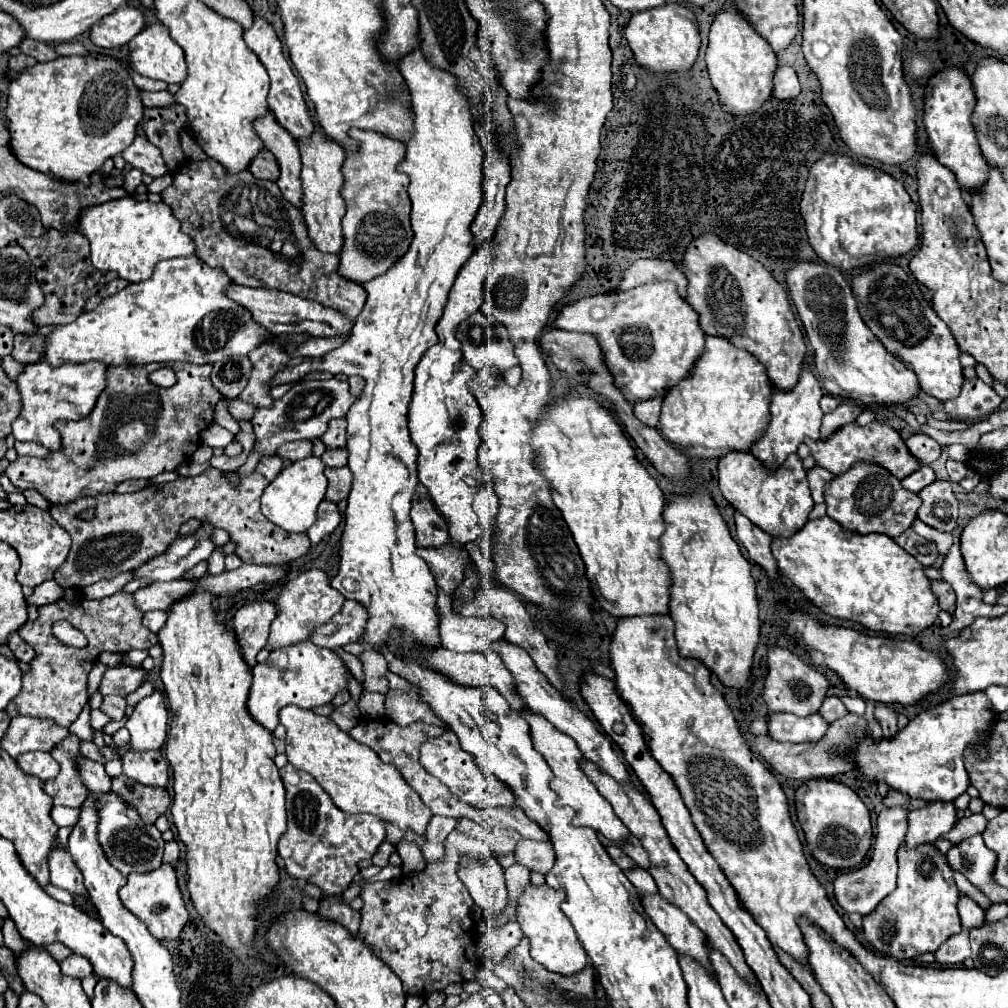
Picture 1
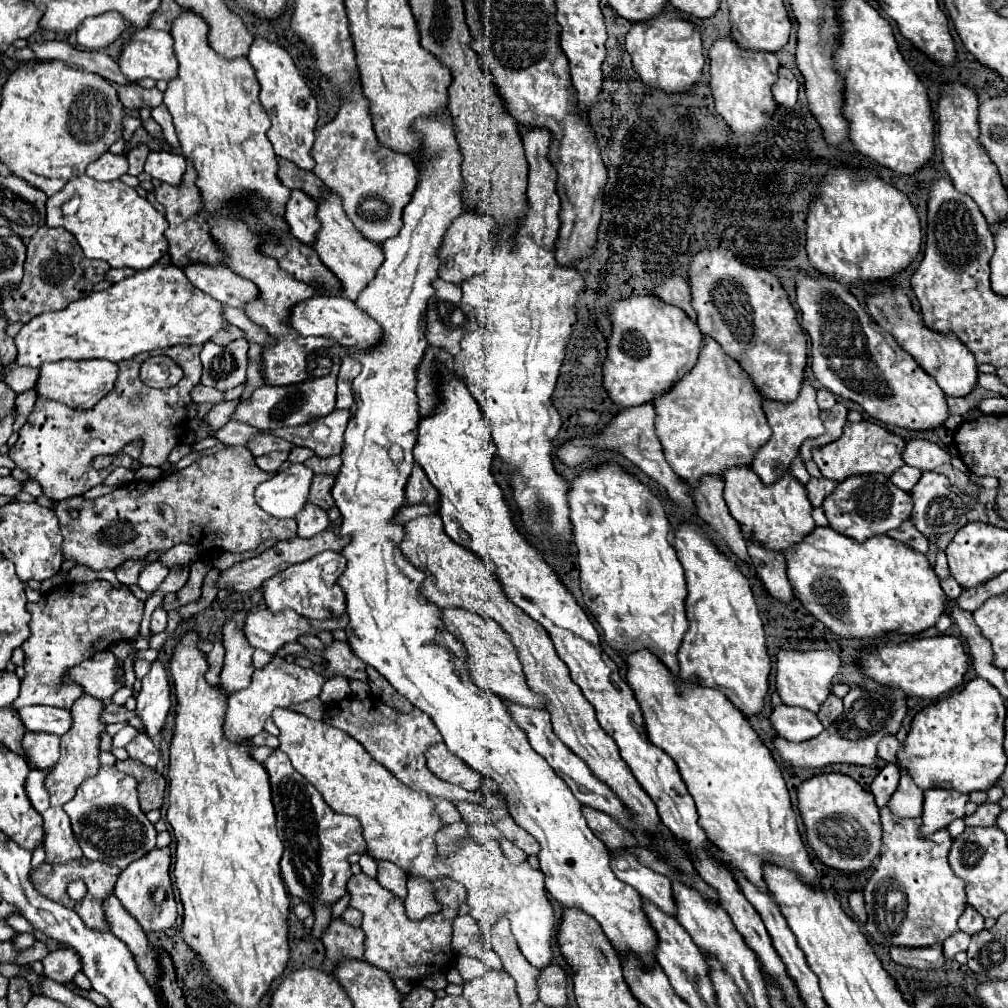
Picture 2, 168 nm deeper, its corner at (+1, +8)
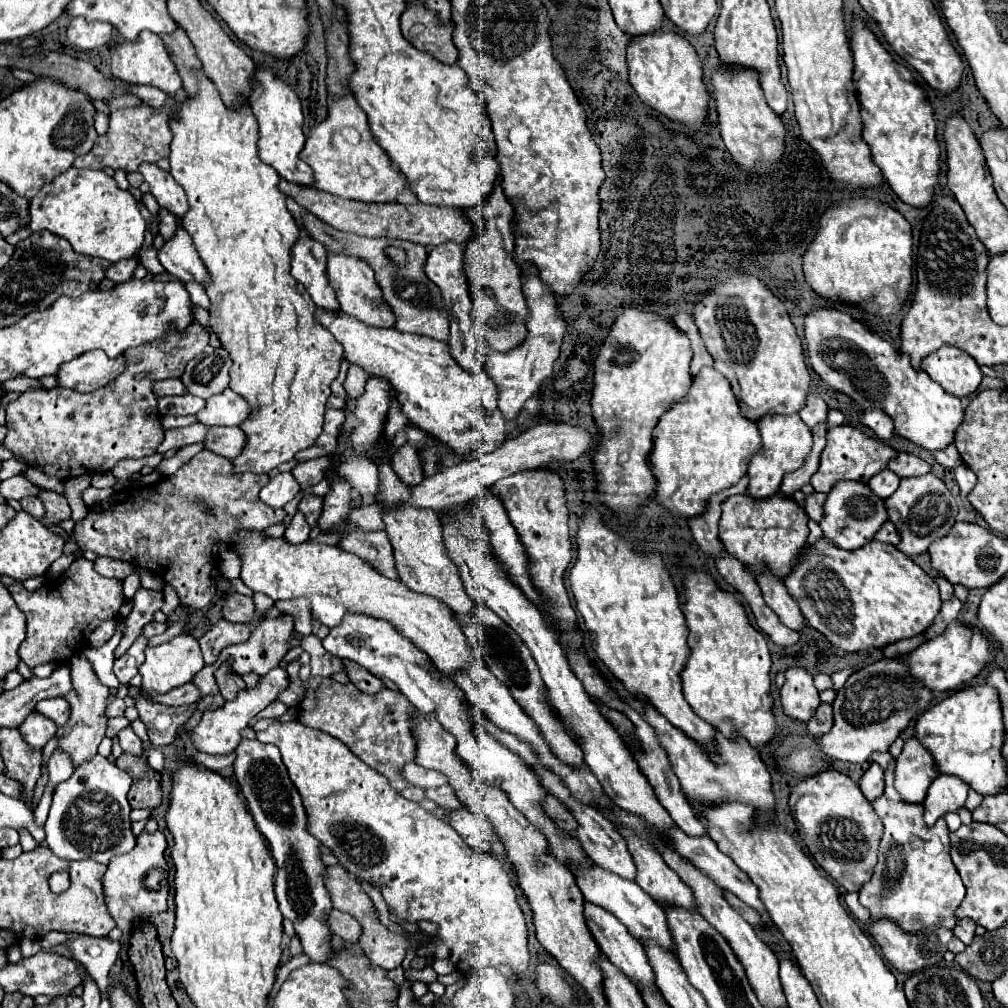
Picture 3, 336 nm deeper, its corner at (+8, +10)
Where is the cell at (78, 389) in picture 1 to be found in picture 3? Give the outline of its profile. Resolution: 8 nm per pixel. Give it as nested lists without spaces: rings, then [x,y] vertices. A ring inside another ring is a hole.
[[[100,350],[86,352],[70,362],[64,362],[56,374],[58,386],[72,388],[76,392],[88,394],[98,388],[104,388],[124,370],[124,356],[108,358]]]

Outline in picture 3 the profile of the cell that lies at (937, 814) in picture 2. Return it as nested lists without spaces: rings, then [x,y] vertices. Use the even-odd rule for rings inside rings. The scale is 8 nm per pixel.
[[[938,776],[932,780],[924,798],[924,822],[936,824],[936,820],[948,812],[956,812],[964,806],[968,786],[956,776]]]

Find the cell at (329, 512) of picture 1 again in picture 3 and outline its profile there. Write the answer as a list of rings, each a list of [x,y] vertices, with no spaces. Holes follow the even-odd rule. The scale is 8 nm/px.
[[[296,512],[294,518],[292,518],[292,524],[286,528],[284,532],[284,538],[290,542],[290,544],[300,544],[300,542],[306,542],[308,536],[310,536],[310,524],[304,520],[304,514]]]

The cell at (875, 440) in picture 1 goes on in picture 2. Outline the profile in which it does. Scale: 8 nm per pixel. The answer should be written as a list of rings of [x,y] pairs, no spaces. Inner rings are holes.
[[[847,422],[843,428],[843,434],[839,440],[813,450],[813,460],[819,466],[821,474],[829,480],[843,482],[849,476],[859,476],[859,474],[885,474],[891,476],[899,466],[903,466],[903,454],[905,450],[905,440],[887,432],[883,426],[873,424],[873,422]]]

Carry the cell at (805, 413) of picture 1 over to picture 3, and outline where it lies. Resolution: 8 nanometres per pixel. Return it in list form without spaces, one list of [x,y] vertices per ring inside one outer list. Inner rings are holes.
[[[798,414],[792,416],[762,416],[758,420],[760,436],[762,436],[762,448],[758,454],[752,456],[748,464],[748,494],[754,498],[766,498],[778,492],[780,482],[786,472],[792,472],[804,464],[804,458],[808,450],[812,448],[812,432],[810,428],[800,420]]]

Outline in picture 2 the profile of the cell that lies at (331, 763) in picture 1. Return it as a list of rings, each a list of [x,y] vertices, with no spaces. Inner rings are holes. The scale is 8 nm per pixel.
[[[279,708],[273,712],[273,722],[279,728],[279,748],[289,756],[293,768],[311,782],[323,796],[323,800],[333,808],[337,814],[349,814],[355,816],[361,822],[361,832],[365,838],[365,852],[373,860],[389,860],[397,864],[407,876],[411,878],[423,878],[427,882],[433,882],[437,878],[451,878],[467,888],[465,902],[469,904],[469,916],[475,918],[475,922],[481,928],[481,940],[485,946],[489,946],[491,928],[499,918],[507,918],[511,924],[511,932],[517,940],[517,946],[521,954],[537,968],[545,968],[551,962],[551,942],[553,942],[553,928],[555,928],[555,916],[553,906],[549,904],[545,896],[545,874],[541,870],[533,870],[527,862],[513,864],[499,848],[497,840],[479,840],[477,838],[463,838],[457,842],[457,852],[451,856],[441,856],[437,852],[435,834],[443,828],[443,822],[435,814],[435,804],[427,794],[413,792],[411,788],[403,786],[385,766],[375,762],[359,742],[355,742],[349,734],[343,734],[343,730],[335,730],[327,726],[321,720],[311,720],[305,714],[291,712],[287,708]]]

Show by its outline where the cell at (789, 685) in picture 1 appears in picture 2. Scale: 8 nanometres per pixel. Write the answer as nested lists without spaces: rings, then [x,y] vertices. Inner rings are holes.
[[[833,650],[823,652],[779,652],[777,656],[777,690],[787,706],[807,708],[819,712],[821,704],[831,692],[831,680],[841,666],[839,656]]]

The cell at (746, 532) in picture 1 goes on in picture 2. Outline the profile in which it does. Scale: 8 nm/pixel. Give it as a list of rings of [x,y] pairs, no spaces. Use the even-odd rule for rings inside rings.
[[[749,544],[749,554],[753,560],[753,566],[757,570],[757,576],[769,590],[773,598],[777,598],[783,604],[789,604],[793,600],[793,586],[787,580],[785,574],[785,556],[781,552],[769,552],[761,546]]]

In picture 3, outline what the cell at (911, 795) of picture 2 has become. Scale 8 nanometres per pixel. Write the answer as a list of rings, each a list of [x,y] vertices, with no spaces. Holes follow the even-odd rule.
[[[916,738],[906,740],[902,754],[896,758],[894,768],[894,788],[908,804],[918,804],[924,800],[930,782],[938,776],[934,770],[932,756],[920,746]]]

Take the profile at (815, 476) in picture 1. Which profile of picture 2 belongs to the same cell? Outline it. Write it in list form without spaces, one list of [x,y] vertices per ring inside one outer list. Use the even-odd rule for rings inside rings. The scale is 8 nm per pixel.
[[[811,478],[805,488],[807,488],[807,494],[809,494],[811,504],[817,508],[817,506],[821,506],[823,500],[835,490],[835,482],[827,482],[827,478],[821,478],[821,480]]]

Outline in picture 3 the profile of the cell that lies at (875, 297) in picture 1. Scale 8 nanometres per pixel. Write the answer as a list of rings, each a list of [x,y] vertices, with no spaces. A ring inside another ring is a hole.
[[[948,344],[932,352],[932,356],[926,356],[920,368],[948,394],[954,394],[958,398],[966,398],[972,392],[976,392],[976,388],[982,382],[980,366],[972,360],[972,356]]]

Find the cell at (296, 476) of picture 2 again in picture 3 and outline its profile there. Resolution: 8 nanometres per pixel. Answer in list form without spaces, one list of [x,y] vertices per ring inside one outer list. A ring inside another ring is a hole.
[[[280,472],[260,490],[260,500],[272,508],[282,508],[300,492],[300,484],[290,472]]]

